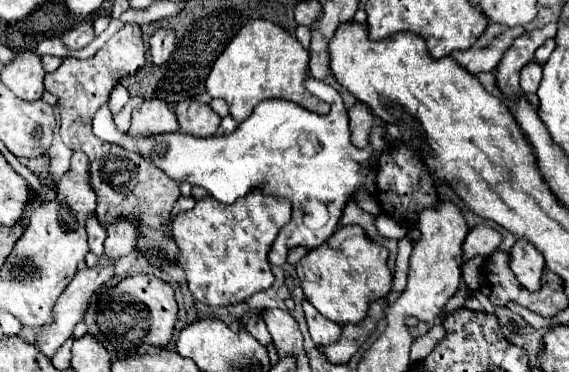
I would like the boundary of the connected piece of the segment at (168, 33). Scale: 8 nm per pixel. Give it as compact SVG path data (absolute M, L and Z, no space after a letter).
M160 29L150 37L150 53L154 63L166 63L176 47L174 29Z

